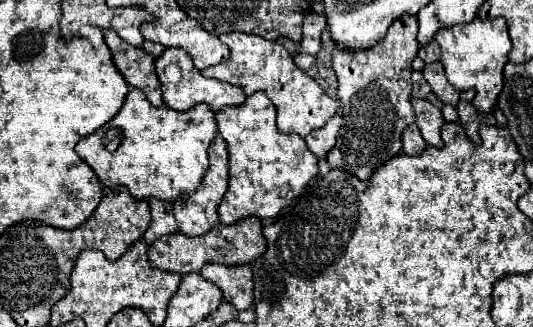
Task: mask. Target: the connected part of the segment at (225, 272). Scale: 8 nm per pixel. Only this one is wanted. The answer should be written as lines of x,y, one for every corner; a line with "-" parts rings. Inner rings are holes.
211,263
199,271
211,283
215,283
223,299
227,299
237,309
249,309
255,303
253,297
253,275
251,265
219,265

